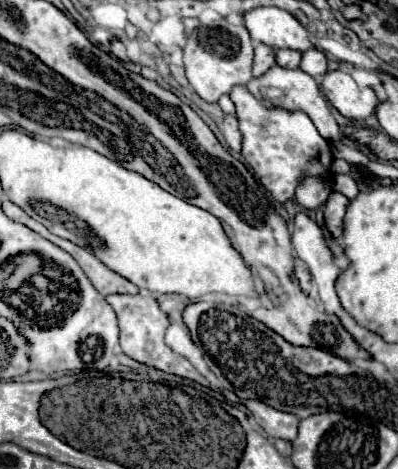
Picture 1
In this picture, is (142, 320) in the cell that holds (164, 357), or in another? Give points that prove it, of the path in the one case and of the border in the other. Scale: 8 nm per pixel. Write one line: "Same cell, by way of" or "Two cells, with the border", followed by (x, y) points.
Same cell, by way of (154, 332)

